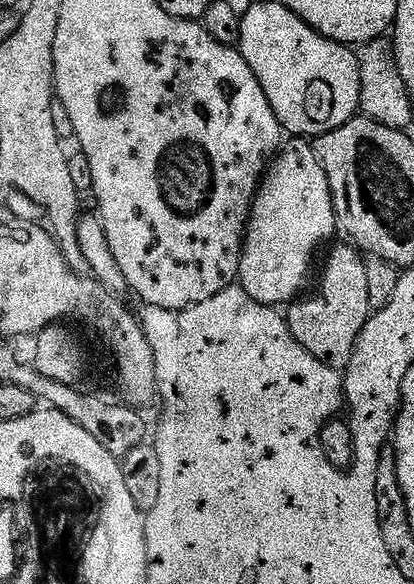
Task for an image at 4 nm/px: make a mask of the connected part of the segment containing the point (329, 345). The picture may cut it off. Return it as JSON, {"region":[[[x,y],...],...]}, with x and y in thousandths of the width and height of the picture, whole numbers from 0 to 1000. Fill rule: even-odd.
{"region":[[[771,481],[763,493],[766,502],[729,507],[696,524],[698,565],[744,604],[771,615],[771,622],[829,635],[848,622],[853,596],[896,541],[886,481]]]}

